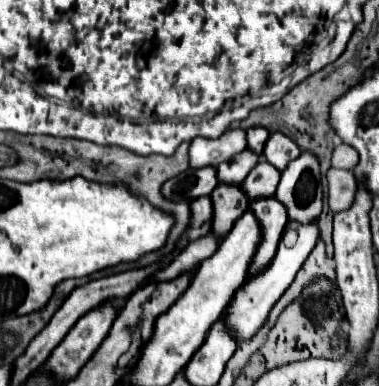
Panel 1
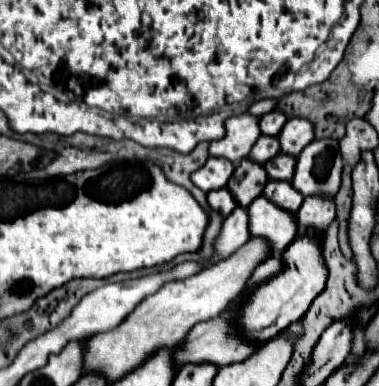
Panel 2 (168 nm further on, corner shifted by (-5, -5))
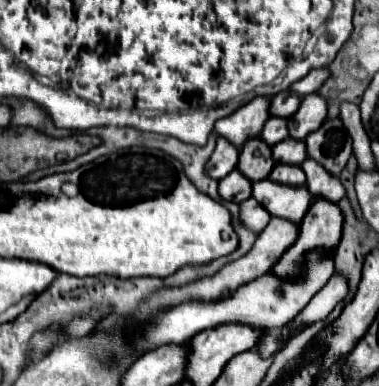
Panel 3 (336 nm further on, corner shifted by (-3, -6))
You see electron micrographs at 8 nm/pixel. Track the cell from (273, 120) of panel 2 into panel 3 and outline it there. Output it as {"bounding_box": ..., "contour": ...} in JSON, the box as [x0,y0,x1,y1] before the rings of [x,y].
{"bounding_box":[269,90,299,118],"contour":[[[289,90],[285,94],[277,94],[271,100],[269,106],[269,116],[279,116],[279,118],[291,118],[291,114],[299,108],[299,98],[295,94],[291,94]]]}

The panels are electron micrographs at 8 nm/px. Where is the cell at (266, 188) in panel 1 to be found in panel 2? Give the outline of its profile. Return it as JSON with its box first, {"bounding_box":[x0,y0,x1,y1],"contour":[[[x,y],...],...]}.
{"bounding_box":[265,153,297,179],"contour":[[[277,153],[271,161],[265,163],[269,179],[291,179],[295,173],[295,161],[297,157],[291,157],[287,153]]]}

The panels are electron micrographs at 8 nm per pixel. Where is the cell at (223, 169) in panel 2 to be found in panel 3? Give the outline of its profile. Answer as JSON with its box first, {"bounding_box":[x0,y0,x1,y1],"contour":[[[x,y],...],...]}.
{"bounding_box":[205,138,239,180],"contour":[[[217,138],[217,148],[205,166],[207,176],[213,180],[223,180],[229,172],[235,170],[237,158],[239,158],[239,150],[231,146],[225,138]]]}

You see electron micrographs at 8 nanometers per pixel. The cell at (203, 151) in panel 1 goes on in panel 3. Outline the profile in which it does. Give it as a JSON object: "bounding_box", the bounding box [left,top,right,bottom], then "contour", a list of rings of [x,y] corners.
{"bounding_box":[213,98,269,148],"contour":[[[255,98],[253,102],[237,108],[233,114],[217,120],[213,132],[217,138],[225,138],[233,146],[241,148],[247,140],[261,134],[261,128],[269,118],[267,108],[269,98]]]}

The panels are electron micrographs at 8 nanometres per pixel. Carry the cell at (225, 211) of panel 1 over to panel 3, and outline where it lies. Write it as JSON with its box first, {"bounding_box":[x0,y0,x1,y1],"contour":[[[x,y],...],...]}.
{"bounding_box":[237,138,275,182],"contour":[[[253,138],[251,142],[245,142],[239,154],[237,170],[249,180],[249,182],[259,182],[269,178],[269,172],[273,170],[275,162],[271,158],[271,148],[261,142],[261,138]]]}

